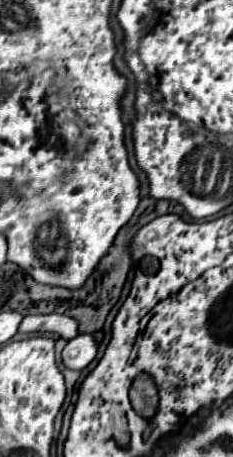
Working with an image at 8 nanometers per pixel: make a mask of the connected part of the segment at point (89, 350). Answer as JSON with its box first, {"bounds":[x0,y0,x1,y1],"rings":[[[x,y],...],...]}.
{"bounds":[62,335,98,371],"rings":[[[78,335],[66,343],[62,351],[62,363],[66,365],[66,369],[82,371],[96,357],[96,351],[98,347],[92,335]]]}

